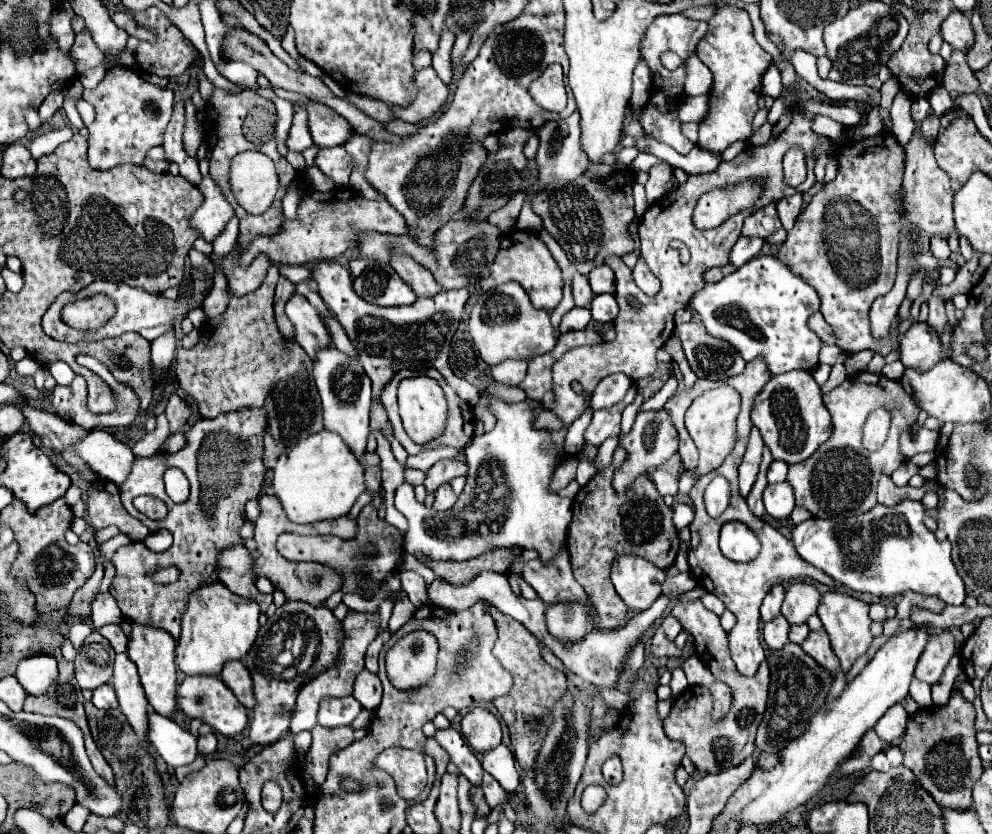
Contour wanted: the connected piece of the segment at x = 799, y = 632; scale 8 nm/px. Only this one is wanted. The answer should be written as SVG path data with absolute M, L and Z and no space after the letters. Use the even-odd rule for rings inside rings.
M806 623L804 625L790 625L790 641L792 643L802 643L808 637L808 633L810 633L810 629Z

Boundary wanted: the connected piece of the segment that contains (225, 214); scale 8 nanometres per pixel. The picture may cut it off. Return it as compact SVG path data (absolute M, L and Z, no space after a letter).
M204 177L198 189L204 193L204 203L194 211L188 223L194 231L200 233L204 241L212 243L224 231L228 219L234 215L234 209L228 205L222 191L210 177Z

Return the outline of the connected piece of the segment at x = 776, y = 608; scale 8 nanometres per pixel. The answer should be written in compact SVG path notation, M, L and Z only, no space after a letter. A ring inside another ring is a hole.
M774 585L774 587L770 589L770 593L764 597L764 603L762 603L762 609L760 609L762 621L774 619L776 613L780 613L782 599L784 599L784 587L782 587L782 585Z

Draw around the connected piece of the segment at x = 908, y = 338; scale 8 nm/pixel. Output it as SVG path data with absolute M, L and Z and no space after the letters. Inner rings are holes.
M912 323L900 341L900 361L904 367L928 371L942 359L940 337L928 323Z

